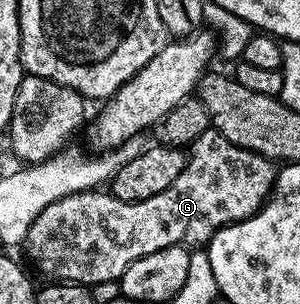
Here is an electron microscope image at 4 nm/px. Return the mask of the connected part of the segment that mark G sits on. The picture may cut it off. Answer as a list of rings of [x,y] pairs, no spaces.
[[[209,129],[193,141],[187,155],[187,164],[181,173],[177,173],[177,181],[169,185],[157,197],[149,197],[145,201],[126,203],[114,199],[106,190],[96,189],[82,191],[61,197],[61,201],[53,201],[46,209],[37,213],[37,221],[29,225],[25,250],[31,263],[51,281],[66,281],[96,285],[95,283],[114,284],[131,267],[133,261],[154,257],[157,249],[166,247],[185,247],[199,249],[211,242],[211,238],[223,227],[231,223],[240,223],[259,212],[267,201],[275,186],[277,167],[264,155],[253,153],[249,149],[241,149],[214,129]]]

